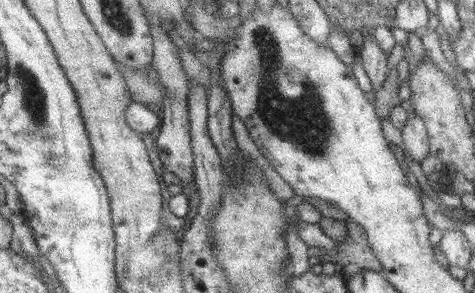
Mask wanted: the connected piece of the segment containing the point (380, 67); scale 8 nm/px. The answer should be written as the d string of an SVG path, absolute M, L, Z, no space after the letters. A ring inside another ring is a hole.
M367 31L366 36L359 56L362 67L370 80L371 91L375 93L381 88L386 73L389 71L387 68L387 55L375 45L371 31Z

